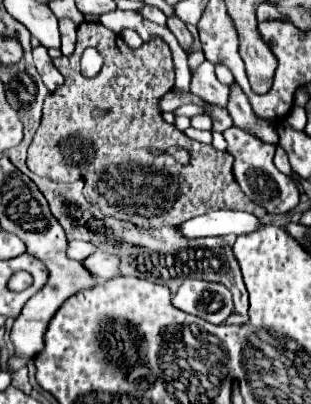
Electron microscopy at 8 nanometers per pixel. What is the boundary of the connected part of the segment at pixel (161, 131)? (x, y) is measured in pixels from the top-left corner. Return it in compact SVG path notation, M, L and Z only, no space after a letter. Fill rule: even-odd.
M81 22L77 28L77 48L71 56L59 56L53 60L55 68L63 74L65 82L55 92L51 92L43 102L43 118L41 126L35 132L35 138L29 146L27 154L27 166L33 174L49 178L53 182L69 182L69 180L85 180L83 196L87 202L95 204L105 216L113 216L125 222L133 222L143 228L159 228L165 224L181 226L183 222L205 214L209 210L245 210L249 214L255 214L257 218L263 218L267 212L265 208L253 204L239 188L239 184L233 178L233 156L229 152L215 152L213 146L195 142L187 138L181 130L167 124L161 116L159 100L163 94L167 94L175 84L175 72L173 72L173 60L171 50L161 38L151 38L149 42L143 42L139 48L129 48L123 38L109 28L103 28L97 22ZM87 46L95 46L101 56L105 58L105 64L101 72L87 80L79 72L79 60ZM97 108L107 108L103 118L97 116ZM153 146L161 150L161 156L153 156L147 148ZM169 146L185 148L191 154L191 160L187 166L179 168L179 162L167 154Z

